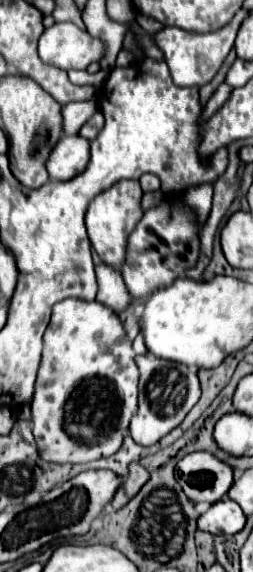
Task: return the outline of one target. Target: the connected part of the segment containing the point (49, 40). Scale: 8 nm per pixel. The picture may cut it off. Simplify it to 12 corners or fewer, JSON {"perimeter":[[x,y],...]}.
{"perimeter":[[72,22],[46,28],[40,58],[62,70],[102,60],[102,40]]}

